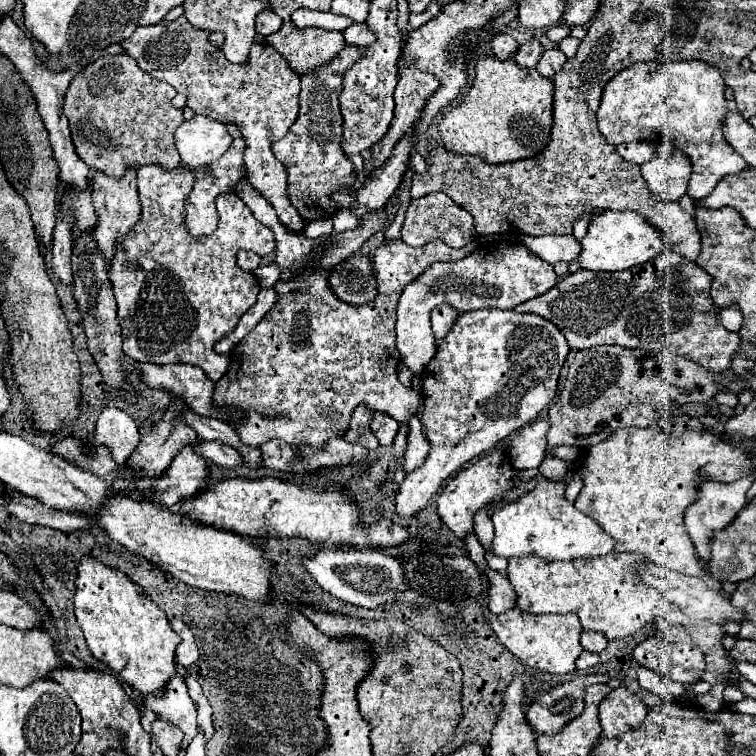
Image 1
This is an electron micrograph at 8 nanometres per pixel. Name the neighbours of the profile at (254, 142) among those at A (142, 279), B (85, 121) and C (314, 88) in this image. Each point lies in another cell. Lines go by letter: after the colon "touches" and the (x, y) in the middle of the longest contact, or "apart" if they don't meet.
A: touches (212, 118)
B: touches (149, 73)
C: touches (281, 161)

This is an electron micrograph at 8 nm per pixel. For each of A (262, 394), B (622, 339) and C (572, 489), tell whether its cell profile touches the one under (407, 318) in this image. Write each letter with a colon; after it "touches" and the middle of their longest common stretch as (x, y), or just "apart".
A: touches (413, 281)
B: touches (538, 295)
C: apart

